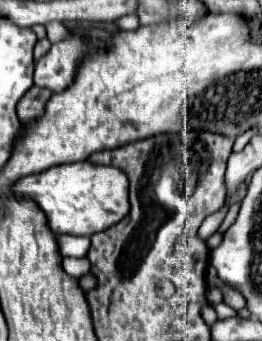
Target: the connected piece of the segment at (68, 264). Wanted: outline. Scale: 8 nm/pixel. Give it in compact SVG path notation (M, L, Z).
M64 257L64 269L68 275L80 279L82 275L86 275L90 271L90 261L86 257L82 259L74 259L74 257Z

